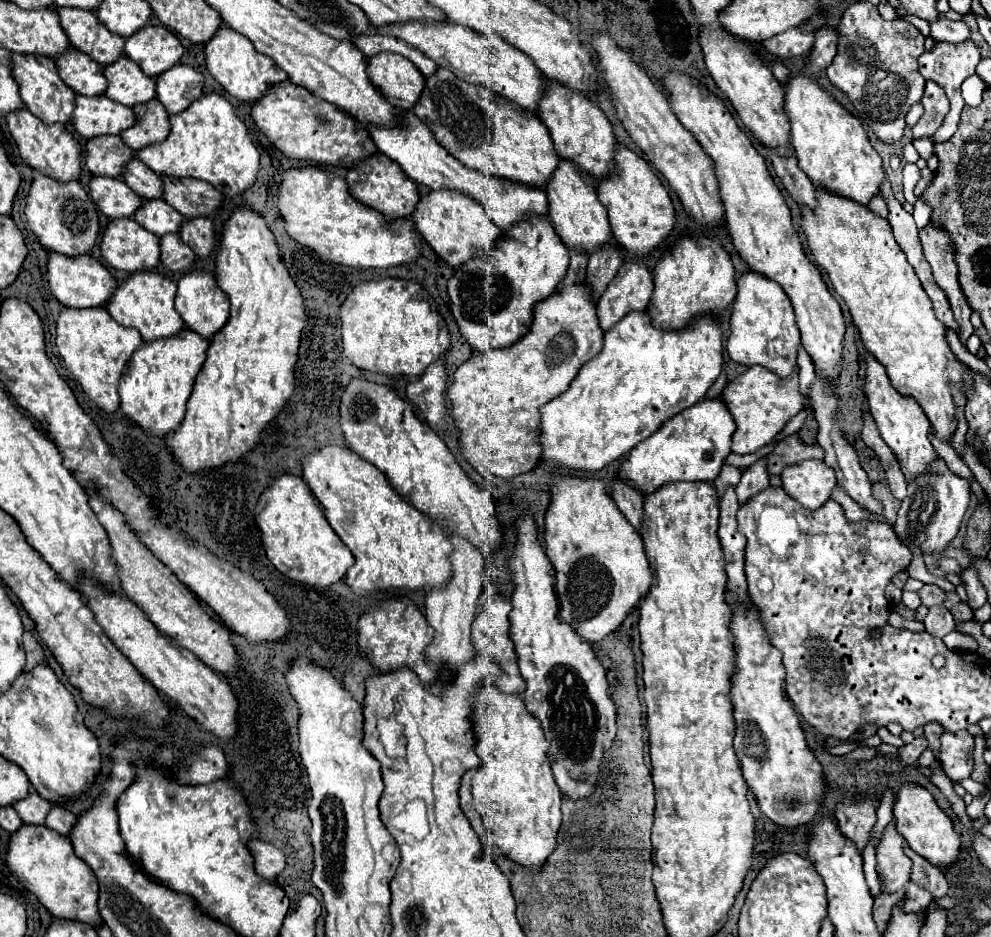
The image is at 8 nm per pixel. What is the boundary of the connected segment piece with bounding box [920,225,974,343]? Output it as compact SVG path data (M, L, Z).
M928 225L924 231L920 231L920 243L932 267L934 281L942 287L954 311L954 319L958 323L958 337L962 343L966 343L968 337L974 333L974 327L970 323L972 311L958 283L958 269L956 269L954 253L952 253L952 239L948 239L948 233L942 231L940 227Z

